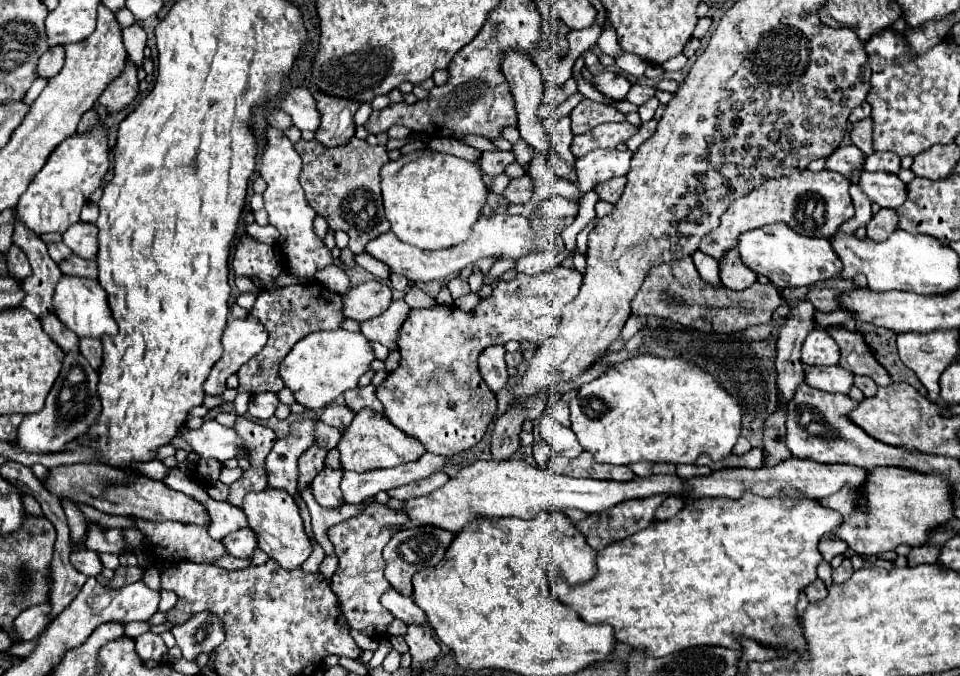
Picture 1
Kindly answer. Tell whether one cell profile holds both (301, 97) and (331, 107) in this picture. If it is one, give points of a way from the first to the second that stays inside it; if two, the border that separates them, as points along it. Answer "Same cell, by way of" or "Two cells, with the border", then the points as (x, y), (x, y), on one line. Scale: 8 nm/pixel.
Two cells, with the border (312, 90), (313, 98), (315, 98), (317, 108), (321, 113), (321, 126), (319, 126), (318, 130), (315, 132)

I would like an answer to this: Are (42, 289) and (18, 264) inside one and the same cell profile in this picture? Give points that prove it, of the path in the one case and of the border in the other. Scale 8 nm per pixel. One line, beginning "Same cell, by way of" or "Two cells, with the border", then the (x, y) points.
Two cells, with the border (14, 243), (25, 251), (32, 268), (32, 274), (29, 278), (25, 278), (22, 281)

